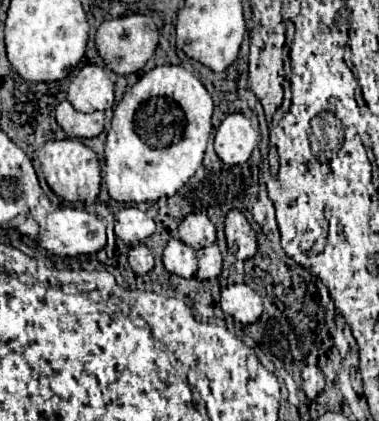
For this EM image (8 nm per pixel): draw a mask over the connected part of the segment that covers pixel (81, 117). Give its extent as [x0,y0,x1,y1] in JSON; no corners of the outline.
[56,100,104,138]

